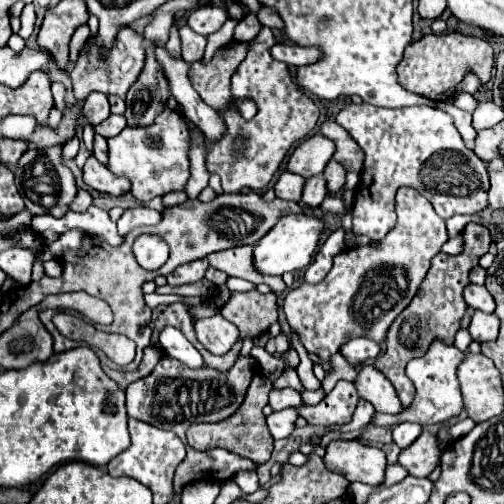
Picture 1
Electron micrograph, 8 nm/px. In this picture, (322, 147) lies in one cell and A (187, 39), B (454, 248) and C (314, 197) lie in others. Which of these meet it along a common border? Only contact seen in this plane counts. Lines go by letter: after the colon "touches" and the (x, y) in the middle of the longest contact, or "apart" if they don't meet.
A: apart
B: apart
C: touches (314, 175)

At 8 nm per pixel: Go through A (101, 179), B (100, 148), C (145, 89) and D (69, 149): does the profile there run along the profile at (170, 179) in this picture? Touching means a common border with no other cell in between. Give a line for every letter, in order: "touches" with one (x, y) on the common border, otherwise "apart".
A: touches (121, 176)
B: touches (107, 152)
C: touches (147, 124)
D: apart

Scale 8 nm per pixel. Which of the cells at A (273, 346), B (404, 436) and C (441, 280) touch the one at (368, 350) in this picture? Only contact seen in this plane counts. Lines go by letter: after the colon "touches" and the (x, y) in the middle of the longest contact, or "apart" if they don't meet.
A: apart
B: apart
C: touches (379, 353)

